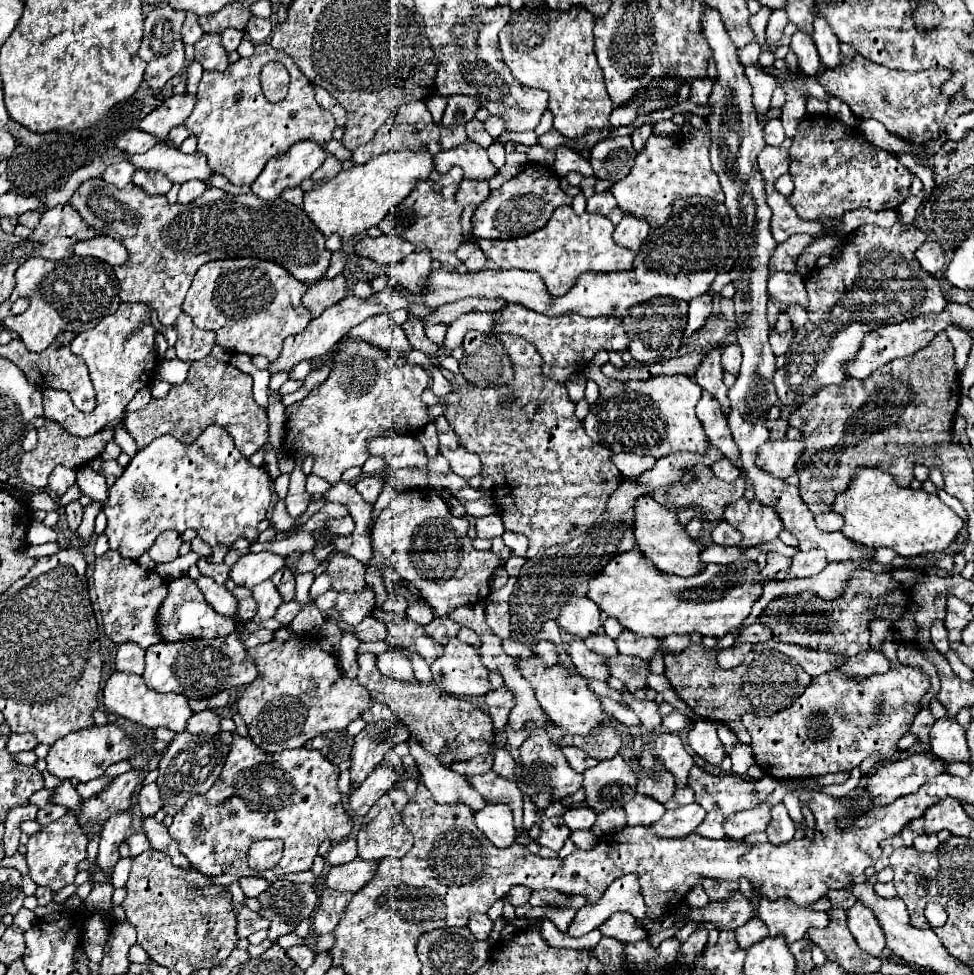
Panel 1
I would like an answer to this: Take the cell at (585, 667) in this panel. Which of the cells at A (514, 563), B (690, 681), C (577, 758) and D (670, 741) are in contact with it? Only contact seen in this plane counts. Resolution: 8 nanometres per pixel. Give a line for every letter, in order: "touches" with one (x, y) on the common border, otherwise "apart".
A: apart
B: apart
C: apart
D: apart

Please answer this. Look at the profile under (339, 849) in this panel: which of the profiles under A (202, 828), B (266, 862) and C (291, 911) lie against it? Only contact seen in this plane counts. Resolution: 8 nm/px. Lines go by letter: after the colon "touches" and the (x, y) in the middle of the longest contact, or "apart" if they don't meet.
A: touches (343, 839)
B: apart
C: apart

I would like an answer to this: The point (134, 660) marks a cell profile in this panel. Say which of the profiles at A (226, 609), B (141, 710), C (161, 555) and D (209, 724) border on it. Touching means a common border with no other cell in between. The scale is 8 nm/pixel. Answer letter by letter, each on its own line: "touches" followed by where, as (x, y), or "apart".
A: apart
B: touches (127, 672)
C: apart
D: apart

